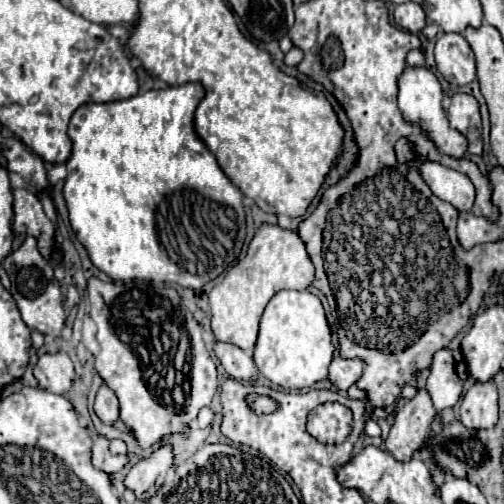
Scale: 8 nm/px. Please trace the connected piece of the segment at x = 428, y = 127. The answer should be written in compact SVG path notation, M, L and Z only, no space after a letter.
M408 67L400 81L398 81L398 107L402 111L402 117L404 121L408 123L416 123L420 125L426 133L430 133L434 139L430 139L440 153L446 153L450 157L464 157L466 155L466 137L458 131L450 131L448 127L448 119L446 119L446 113L444 113L444 107L442 107L442 87L440 87L440 81L436 79L436 75L432 71L428 71L426 67Z

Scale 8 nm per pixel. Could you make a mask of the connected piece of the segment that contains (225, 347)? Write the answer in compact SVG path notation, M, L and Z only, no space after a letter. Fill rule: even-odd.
M214 339L214 353L232 379L238 379L238 381L258 379L258 371L254 367L254 359L250 351L244 351L232 343L222 343Z

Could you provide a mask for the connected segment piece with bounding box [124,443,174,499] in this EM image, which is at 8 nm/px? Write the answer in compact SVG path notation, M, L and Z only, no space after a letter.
M166 443L160 449L156 449L150 457L136 461L128 471L124 485L132 489L138 499L148 499L164 483L166 473L172 465L174 465L172 445Z

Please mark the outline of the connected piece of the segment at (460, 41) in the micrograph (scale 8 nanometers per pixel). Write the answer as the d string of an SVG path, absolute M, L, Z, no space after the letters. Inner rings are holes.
M444 33L436 41L436 67L452 85L466 85L476 79L474 53L460 33Z

